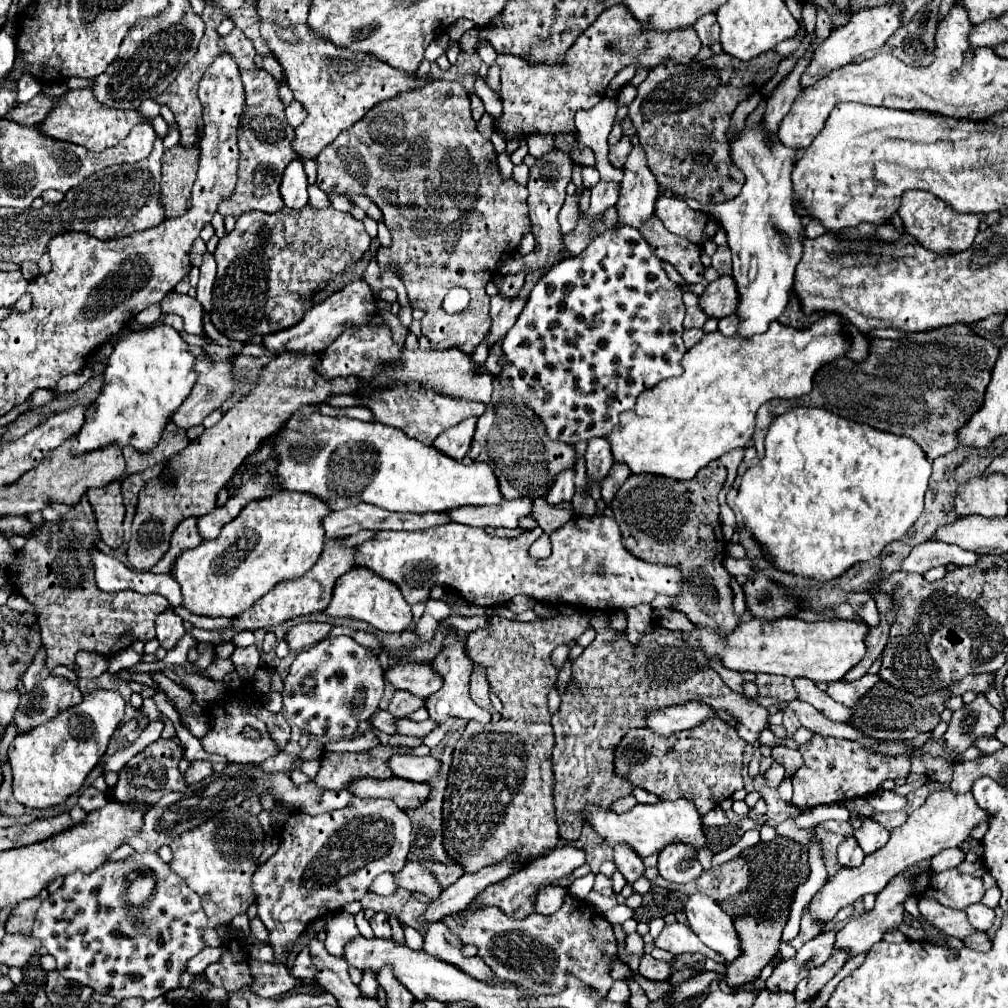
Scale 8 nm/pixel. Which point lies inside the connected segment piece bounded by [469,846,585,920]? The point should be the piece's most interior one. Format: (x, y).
(515, 896)

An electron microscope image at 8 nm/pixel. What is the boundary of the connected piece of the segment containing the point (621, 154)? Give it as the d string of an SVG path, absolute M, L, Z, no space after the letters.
M623 132L623 138L609 148L609 160L615 168L623 168L627 156L629 156L629 150L631 150L631 140L625 140L625 132Z

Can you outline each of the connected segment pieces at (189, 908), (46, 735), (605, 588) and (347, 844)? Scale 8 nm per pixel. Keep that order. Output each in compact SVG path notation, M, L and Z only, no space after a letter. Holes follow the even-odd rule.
M147 850L133 852L125 860L107 860L89 874L79 870L67 874L61 888L39 906L31 934L57 960L57 972L63 978L117 1000L153 1000L179 988L187 960L205 948L205 928L207 916L201 908L201 898L179 874L173 874L157 852ZM147 874L155 878L150 899L140 907L129 908L127 886L133 876Z
M99 688L85 696L79 706L59 714L55 722L47 722L47 726L39 726L39 730L31 730L31 734L19 734L9 746L13 794L17 802L25 808L43 810L63 804L69 796L77 794L87 774L105 754L113 732L123 722L123 714L125 700L121 694Z
M571 518L551 534L551 556L533 560L529 546L543 534L541 528L527 530L517 538L493 538L469 526L443 524L417 532L377 532L371 540L357 544L355 568L367 568L379 578L393 582L409 606L427 602L431 588L443 586L459 592L477 606L505 604L517 594L549 604L573 604L591 610L627 610L649 604L655 596L677 596L681 574L673 566L637 560L621 544L621 532L613 518Z
M355 798L345 808L333 810L321 816L291 814L283 832L281 848L253 874L253 890L257 892L259 920L269 930L269 946L273 948L275 964L287 964L287 954L293 950L295 940L307 930L307 926L329 912L341 910L345 904L361 900L367 894L367 886L375 876L383 872L399 872L405 866L407 850L411 842L411 822L407 814L391 800L363 800Z

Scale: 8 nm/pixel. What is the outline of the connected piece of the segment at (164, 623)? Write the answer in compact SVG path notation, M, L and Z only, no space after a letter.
M165 610L163 614L159 614L157 640L159 640L161 647L165 648L166 651L171 650L181 636L183 636L183 620L171 610Z

